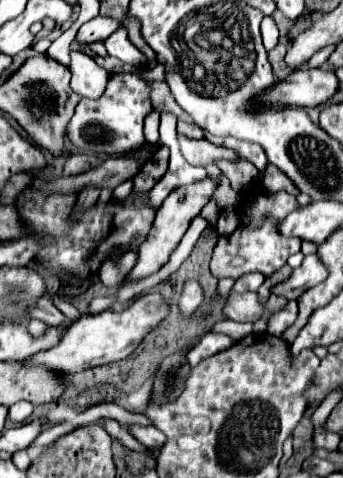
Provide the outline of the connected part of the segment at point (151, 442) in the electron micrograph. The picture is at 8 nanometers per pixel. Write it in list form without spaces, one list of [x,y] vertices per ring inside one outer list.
[[[129,426],[129,432],[145,446],[149,448],[157,448],[161,450],[161,446],[165,444],[165,434],[159,432],[155,426]]]

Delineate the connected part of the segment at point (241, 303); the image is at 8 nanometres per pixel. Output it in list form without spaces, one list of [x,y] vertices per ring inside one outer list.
[[[229,292],[225,298],[225,306],[223,306],[223,314],[229,320],[237,320],[237,322],[255,322],[261,314],[263,314],[265,304],[259,300],[257,292],[245,292],[245,294],[237,294],[237,292]]]

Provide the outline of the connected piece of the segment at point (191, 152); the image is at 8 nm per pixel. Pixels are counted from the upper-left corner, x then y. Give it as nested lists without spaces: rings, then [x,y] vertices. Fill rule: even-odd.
[[[177,134],[179,140],[179,150],[183,154],[183,158],[189,164],[195,166],[207,166],[213,164],[215,160],[235,160],[235,152],[223,146],[215,146],[209,140],[189,140],[183,134]]]

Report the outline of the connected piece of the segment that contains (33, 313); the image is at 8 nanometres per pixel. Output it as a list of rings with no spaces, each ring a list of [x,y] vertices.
[[[47,292],[47,296],[43,296],[33,308],[29,308],[27,318],[37,318],[49,326],[57,326],[65,320],[65,316],[55,308],[55,304],[51,302],[51,294]]]

